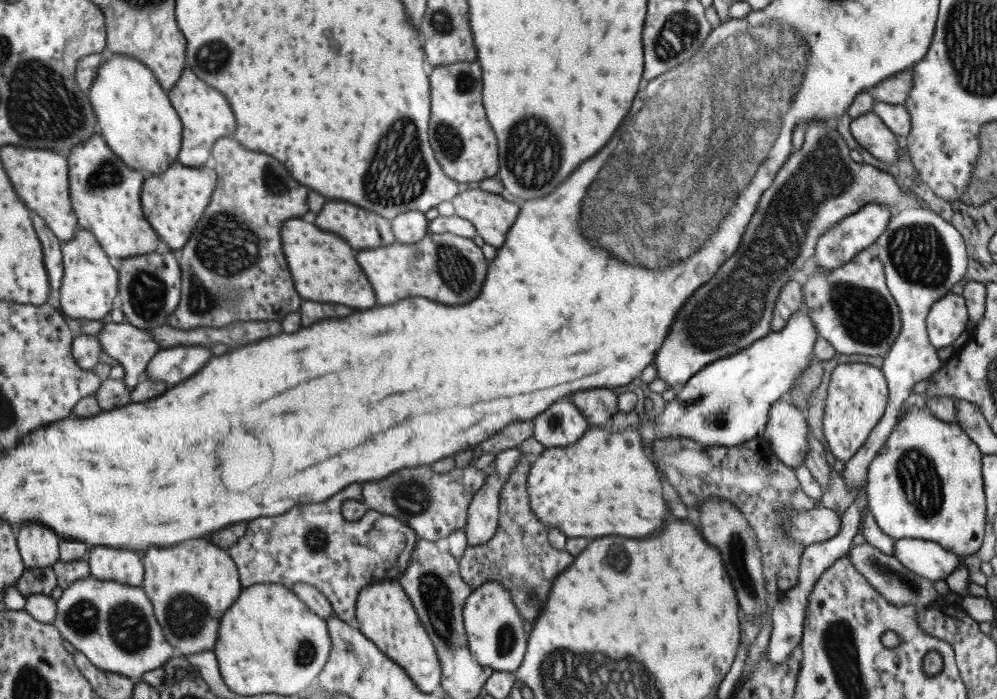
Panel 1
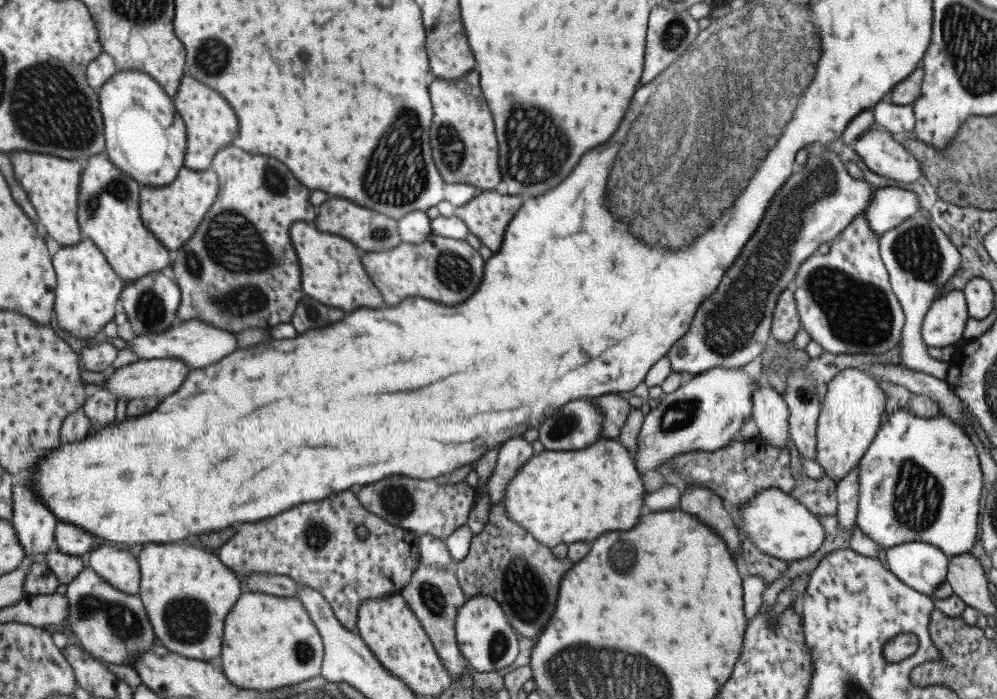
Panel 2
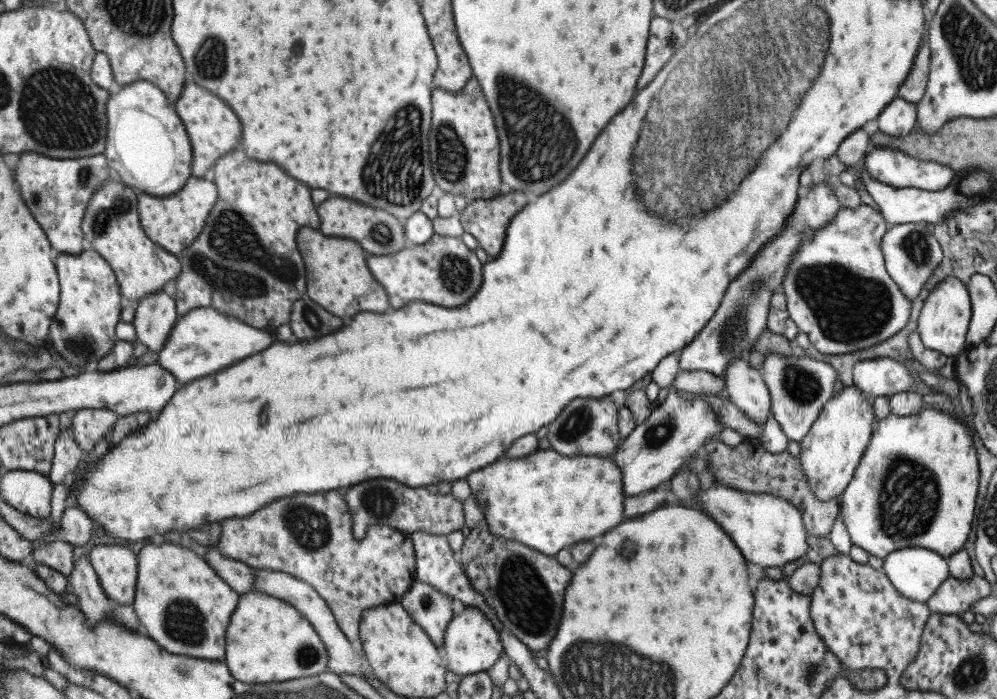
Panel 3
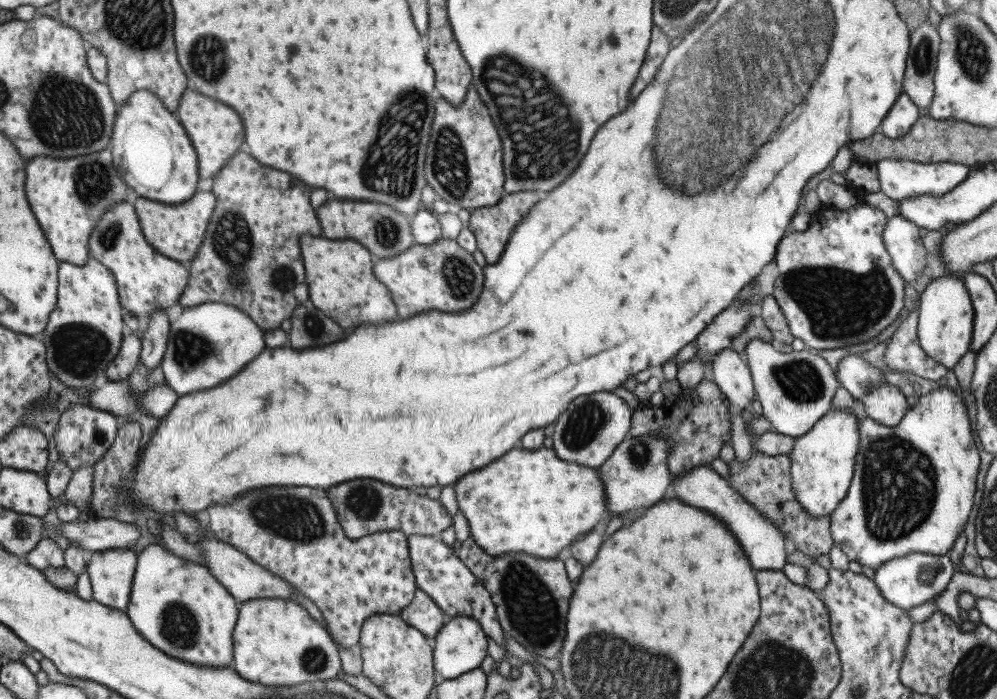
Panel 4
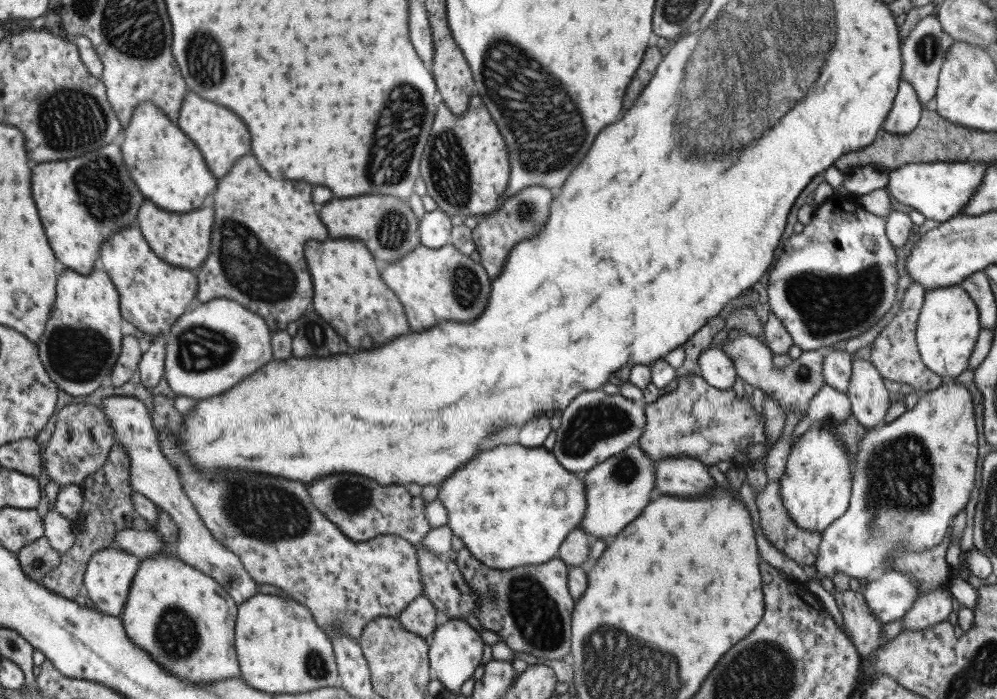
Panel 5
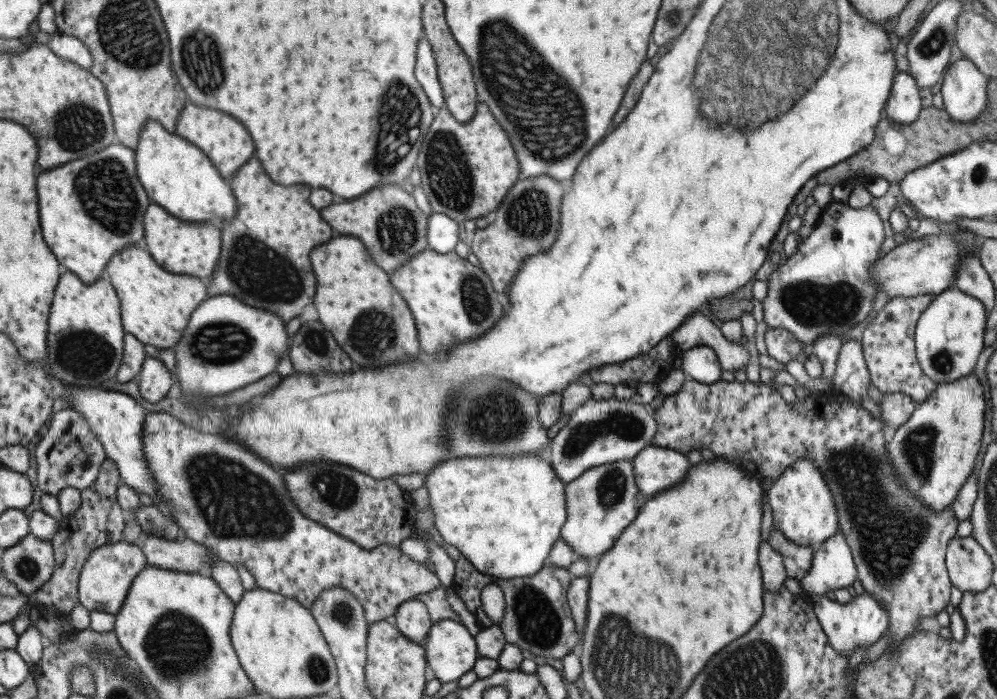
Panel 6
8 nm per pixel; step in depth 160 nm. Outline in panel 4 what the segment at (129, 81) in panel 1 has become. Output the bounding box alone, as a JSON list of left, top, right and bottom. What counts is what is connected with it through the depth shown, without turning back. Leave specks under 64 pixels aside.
[108,90,198,204]

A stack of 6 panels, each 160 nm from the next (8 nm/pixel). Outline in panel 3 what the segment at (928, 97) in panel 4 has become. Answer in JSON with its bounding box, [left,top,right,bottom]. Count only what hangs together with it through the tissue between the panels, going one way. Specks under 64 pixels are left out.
[896,36,930,105]

